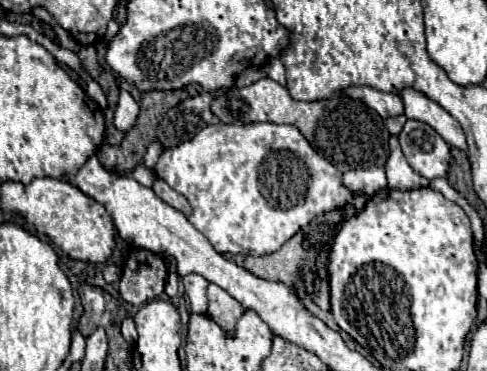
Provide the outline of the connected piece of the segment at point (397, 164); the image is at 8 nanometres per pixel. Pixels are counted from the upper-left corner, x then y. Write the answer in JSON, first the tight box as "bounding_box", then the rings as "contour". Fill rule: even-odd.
{"bounding_box":[385,140,429,190],"contour":[[[391,140],[391,156],[385,166],[389,188],[391,190],[413,190],[413,188],[427,188],[429,180],[417,174],[405,160],[399,140]]]}

